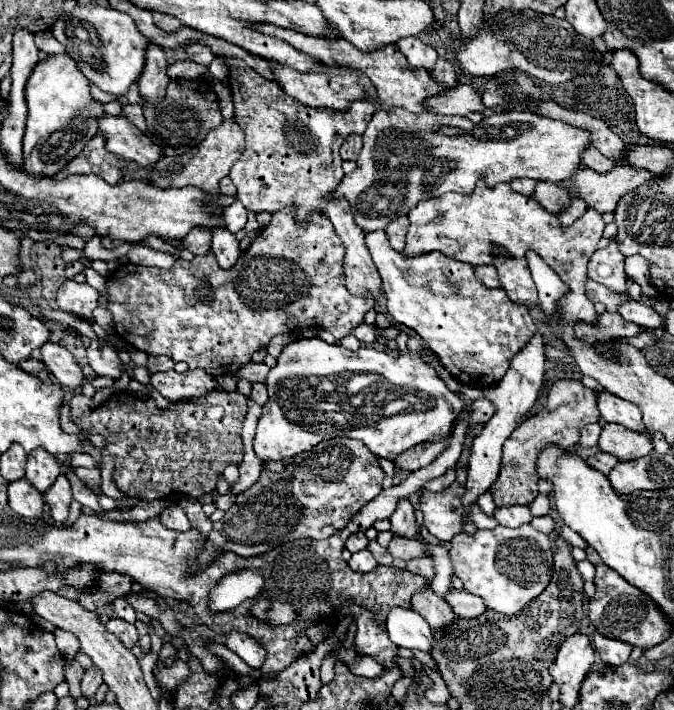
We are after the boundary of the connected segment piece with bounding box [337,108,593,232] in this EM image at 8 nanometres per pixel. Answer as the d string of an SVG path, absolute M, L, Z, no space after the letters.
M405 108L377 110L363 134L357 168L345 174L337 196L349 200L355 222L363 232L385 230L393 218L407 214L421 200L445 192L471 194L481 176L489 186L511 182L513 178L569 180L577 170L585 168L581 158L591 144L589 130L529 110L493 114L479 124L463 116L413 114Z

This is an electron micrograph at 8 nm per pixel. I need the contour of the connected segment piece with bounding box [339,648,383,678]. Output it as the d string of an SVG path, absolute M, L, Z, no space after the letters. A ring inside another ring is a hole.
M349 648L349 650L341 650L341 652L339 652L339 658L345 660L345 662L351 666L351 672L355 672L357 676L375 678L375 676L379 676L381 670L383 670L373 658L357 656L357 654L353 652L353 648Z

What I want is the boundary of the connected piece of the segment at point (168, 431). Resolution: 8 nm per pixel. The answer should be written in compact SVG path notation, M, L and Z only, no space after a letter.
M213 390L209 394L199 396L197 400L181 400L169 402L165 410L157 408L155 400L137 400L127 392L117 394L111 404L97 406L89 416L81 418L77 424L83 432L101 434L105 438L105 452L111 454L115 468L113 468L113 482L121 492L137 500L159 500L169 496L171 492L183 492L187 496L199 498L215 490L217 474L225 470L227 464L239 464L243 460L243 442L241 442L241 426L247 412L247 396L241 392L225 392Z

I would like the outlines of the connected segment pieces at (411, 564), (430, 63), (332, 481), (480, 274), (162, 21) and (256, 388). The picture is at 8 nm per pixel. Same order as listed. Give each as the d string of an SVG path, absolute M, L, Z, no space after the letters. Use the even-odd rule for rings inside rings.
M427 556L409 560L409 562L407 562L407 570L413 572L413 574L423 576L425 580L431 580L431 578L433 578L433 562L431 562L431 558L427 558Z
M401 38L395 42L397 48L407 56L409 64L415 68L425 68L425 70L433 70L435 62L437 62L437 52L423 44L419 38Z
M349 438L325 440L309 452L293 456L283 472L263 470L261 478L247 492L241 492L225 516L215 522L209 548L205 548L201 560L209 560L219 550L249 558L289 540L327 538L345 528L351 516L381 494L383 478L385 472L377 456L363 442Z
M473 266L475 268L475 274L477 278L487 284L489 288L497 288L499 286L499 280L497 280L497 272L493 266Z
M153 12L153 20L155 20L155 24L157 24L161 30L165 30L165 32L175 32L175 30L179 30L179 28L183 26L181 20L177 20L175 16L163 14L163 12Z
M253 382L253 392L251 392L249 398L251 398L255 404L263 406L263 404L267 402L267 388L265 388L265 384L263 384L263 382Z

